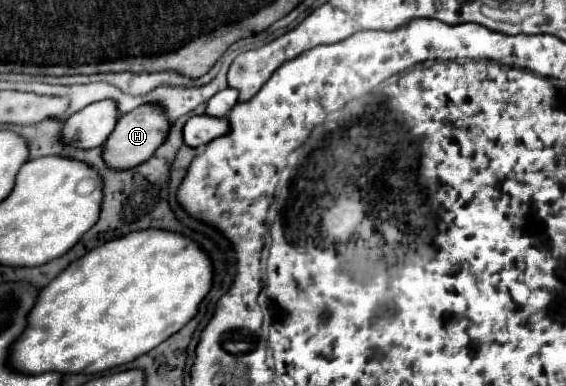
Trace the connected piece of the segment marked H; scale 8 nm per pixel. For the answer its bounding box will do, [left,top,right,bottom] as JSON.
[102,105,170,169]

